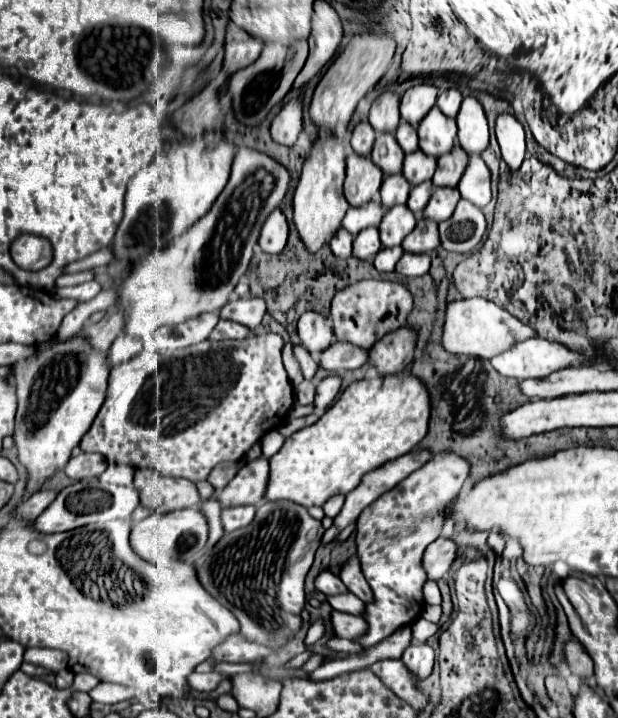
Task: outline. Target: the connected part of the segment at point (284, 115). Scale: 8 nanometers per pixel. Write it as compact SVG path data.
M292 97L282 105L280 113L274 117L270 133L276 143L292 147L300 131L302 131L302 97Z

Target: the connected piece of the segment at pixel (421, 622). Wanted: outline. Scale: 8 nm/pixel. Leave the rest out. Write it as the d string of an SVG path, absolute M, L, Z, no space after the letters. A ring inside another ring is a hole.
M418 617L410 627L412 627L412 637L414 637L416 641L420 641L420 643L428 641L428 639L430 639L432 635L436 635L436 631L438 631L438 625L434 625L434 623L430 623L430 621L422 619L422 617Z

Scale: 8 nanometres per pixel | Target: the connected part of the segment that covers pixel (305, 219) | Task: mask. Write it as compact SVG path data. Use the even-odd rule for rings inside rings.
M320 135L312 143L310 155L304 159L302 175L294 193L294 223L304 245L312 253L316 253L324 245L324 241L330 241L330 237L338 231L344 213L350 207L342 195L344 169L346 169L346 151L342 137Z

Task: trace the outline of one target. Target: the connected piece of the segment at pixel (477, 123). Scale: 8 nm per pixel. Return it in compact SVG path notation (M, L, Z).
M466 97L456 115L458 143L466 153L482 153L488 147L488 121L476 97Z

